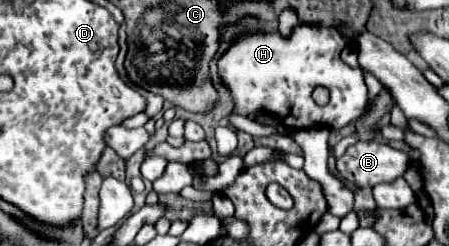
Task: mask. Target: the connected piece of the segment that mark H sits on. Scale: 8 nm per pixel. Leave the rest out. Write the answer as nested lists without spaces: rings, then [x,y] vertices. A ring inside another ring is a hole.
[[[300,22],[294,26],[292,34],[284,38],[278,30],[274,32],[244,32],[232,40],[230,48],[218,58],[218,74],[224,88],[230,92],[234,102],[234,114],[248,116],[252,112],[268,112],[274,114],[282,126],[286,128],[344,128],[354,122],[366,108],[368,88],[362,78],[362,70],[354,70],[340,60],[340,52],[346,46],[342,34],[334,28],[320,28],[316,24]],[[316,86],[324,86],[330,92],[330,102],[326,106],[316,106],[312,100],[312,92]]]

